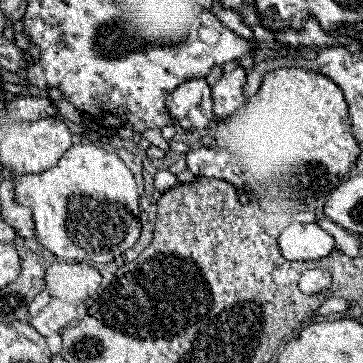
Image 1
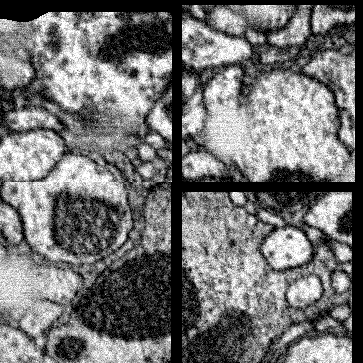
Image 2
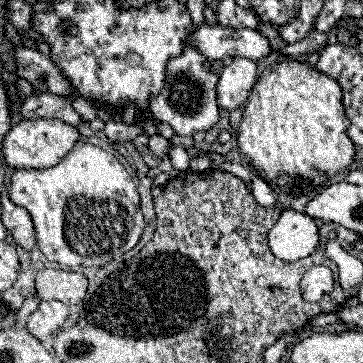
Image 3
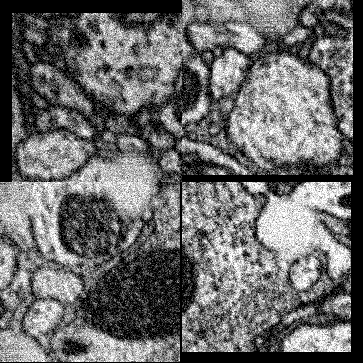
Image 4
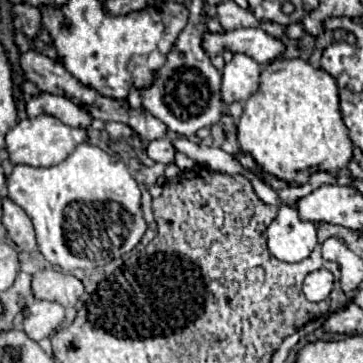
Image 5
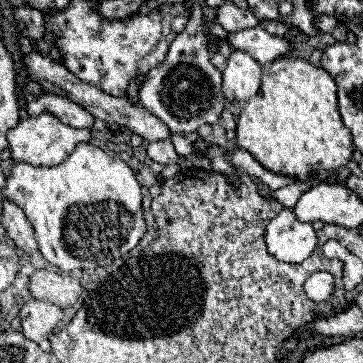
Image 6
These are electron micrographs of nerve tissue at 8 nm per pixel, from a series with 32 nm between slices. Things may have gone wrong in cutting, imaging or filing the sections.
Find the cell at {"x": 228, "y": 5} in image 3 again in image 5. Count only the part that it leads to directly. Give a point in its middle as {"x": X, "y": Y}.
{"x": 230, "y": 17}

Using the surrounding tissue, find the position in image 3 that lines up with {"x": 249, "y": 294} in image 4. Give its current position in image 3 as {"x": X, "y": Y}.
{"x": 261, "y": 306}

